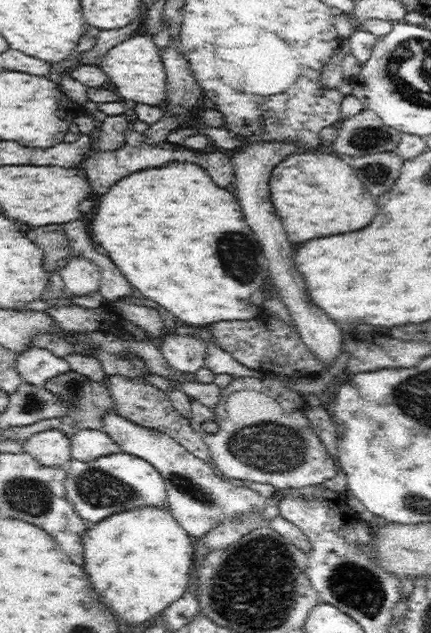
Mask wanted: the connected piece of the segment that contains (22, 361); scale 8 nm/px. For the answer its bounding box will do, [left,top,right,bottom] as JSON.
[16,346,69,386]

